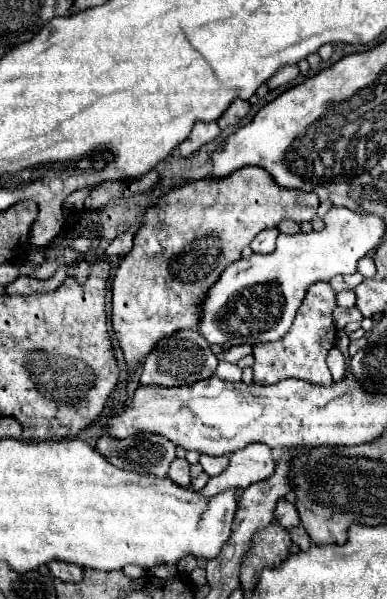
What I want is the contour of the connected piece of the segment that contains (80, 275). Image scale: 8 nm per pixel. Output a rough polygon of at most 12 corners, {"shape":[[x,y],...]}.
{"shape":[[80,261],[66,273],[76,281],[88,279],[88,263]]}

